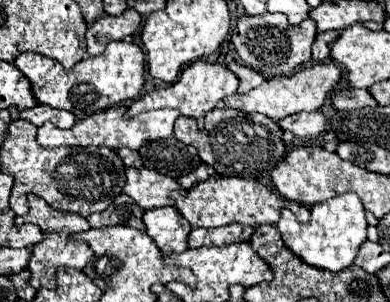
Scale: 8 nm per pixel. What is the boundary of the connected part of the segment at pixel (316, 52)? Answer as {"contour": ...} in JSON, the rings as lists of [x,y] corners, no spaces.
{"contour":[[[324,31],[324,33],[318,33],[318,35],[316,35],[314,47],[312,47],[312,59],[314,59],[314,61],[324,61],[324,59],[328,59],[328,55],[330,55],[328,43],[334,41],[336,35],[338,35],[338,31]]]}

